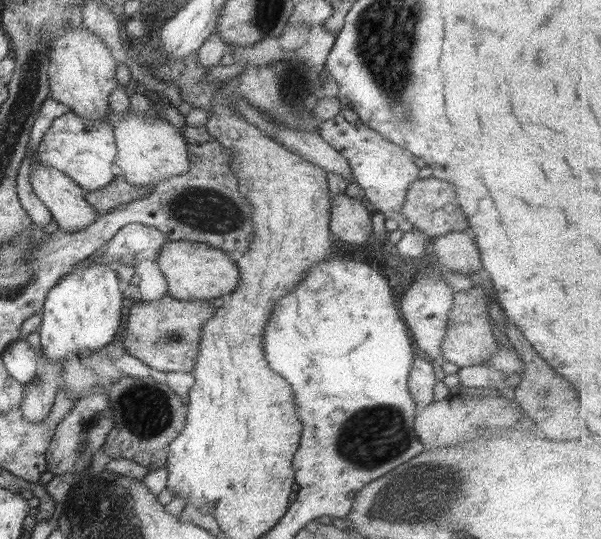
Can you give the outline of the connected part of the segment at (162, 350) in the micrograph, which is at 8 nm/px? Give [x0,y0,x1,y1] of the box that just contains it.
[125,294,215,377]

